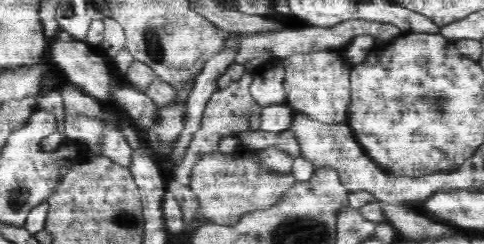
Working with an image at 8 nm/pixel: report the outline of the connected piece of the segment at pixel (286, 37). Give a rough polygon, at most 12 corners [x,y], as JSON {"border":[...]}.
{"border":[[353,19],[330,27],[302,24],[266,35],[242,34],[236,62],[262,50],[274,57],[343,49],[357,35],[390,42],[392,22]]}

